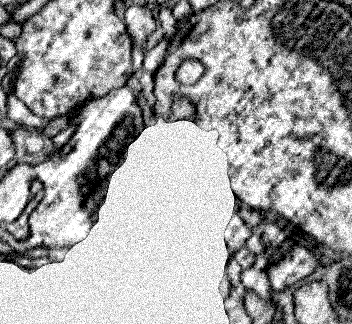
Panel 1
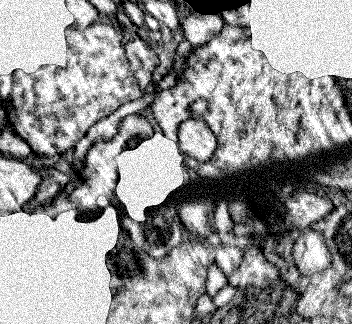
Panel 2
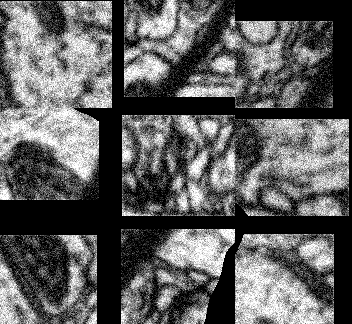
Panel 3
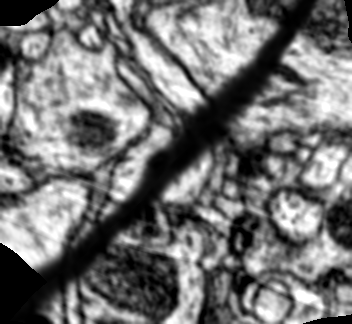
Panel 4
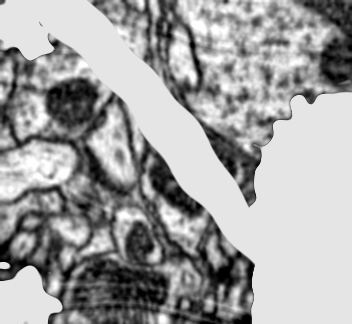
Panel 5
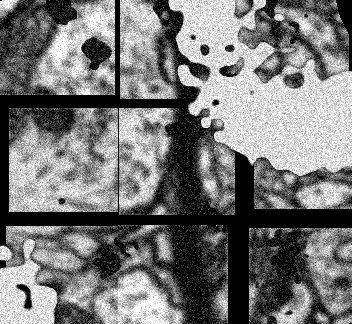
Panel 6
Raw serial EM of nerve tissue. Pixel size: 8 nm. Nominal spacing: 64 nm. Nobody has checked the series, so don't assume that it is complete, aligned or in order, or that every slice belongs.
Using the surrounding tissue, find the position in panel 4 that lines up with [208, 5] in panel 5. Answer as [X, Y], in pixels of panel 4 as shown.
[180, 22]

